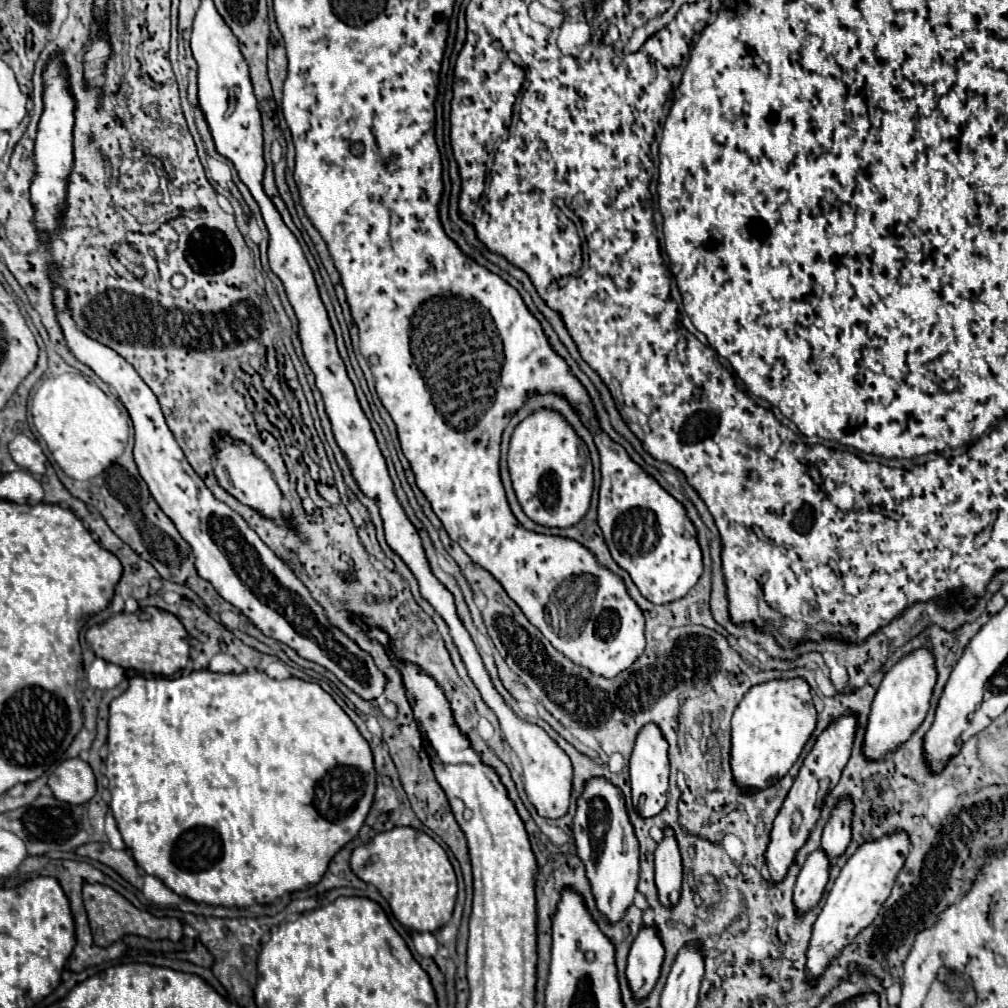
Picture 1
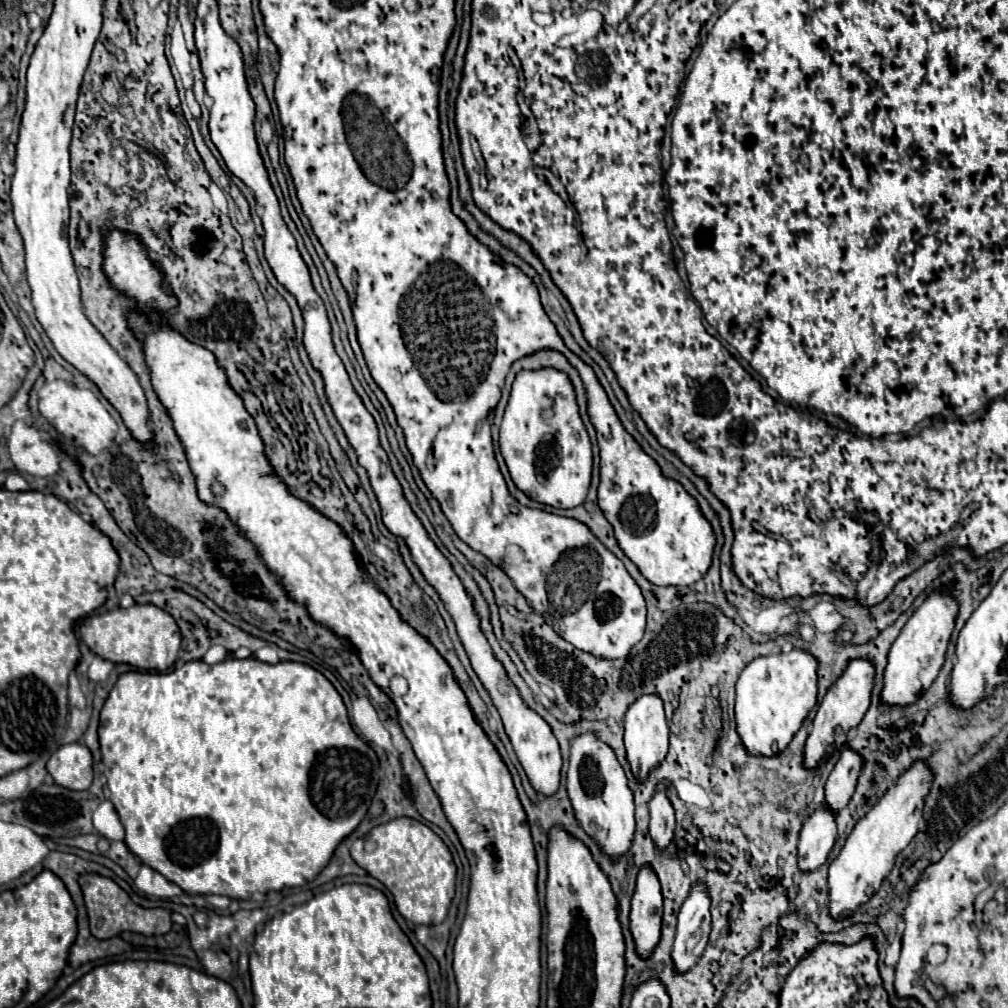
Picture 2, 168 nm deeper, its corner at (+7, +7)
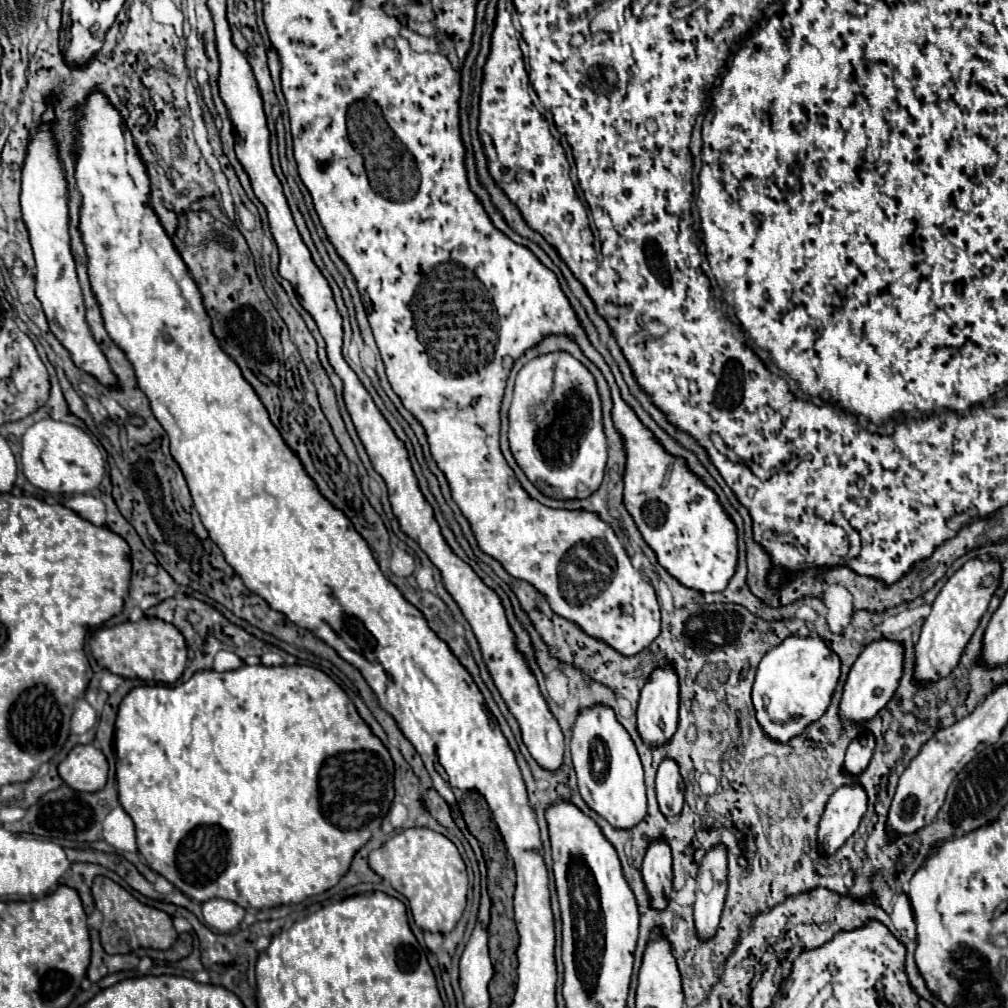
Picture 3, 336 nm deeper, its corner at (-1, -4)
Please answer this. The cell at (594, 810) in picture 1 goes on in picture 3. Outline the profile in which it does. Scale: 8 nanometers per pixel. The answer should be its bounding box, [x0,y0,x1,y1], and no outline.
[572,704,646,828]

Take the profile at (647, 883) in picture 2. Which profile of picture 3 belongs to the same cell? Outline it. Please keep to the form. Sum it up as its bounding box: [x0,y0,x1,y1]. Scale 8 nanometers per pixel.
[642,838,672,910]

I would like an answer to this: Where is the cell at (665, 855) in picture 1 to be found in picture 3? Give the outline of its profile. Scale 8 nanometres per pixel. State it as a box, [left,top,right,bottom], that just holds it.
[656,758,684,818]

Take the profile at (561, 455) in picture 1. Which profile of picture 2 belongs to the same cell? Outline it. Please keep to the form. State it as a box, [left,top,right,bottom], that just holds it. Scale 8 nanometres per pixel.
[500,369,592,509]

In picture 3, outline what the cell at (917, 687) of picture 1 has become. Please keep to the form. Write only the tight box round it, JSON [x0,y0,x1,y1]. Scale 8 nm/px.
[914,558,1002,684]

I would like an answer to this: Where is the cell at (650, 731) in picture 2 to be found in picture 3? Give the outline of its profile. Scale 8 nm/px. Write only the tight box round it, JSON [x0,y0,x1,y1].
[638,664,678,746]

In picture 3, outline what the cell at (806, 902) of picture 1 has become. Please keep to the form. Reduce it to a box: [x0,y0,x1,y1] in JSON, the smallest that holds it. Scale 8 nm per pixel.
[818,784,868,854]

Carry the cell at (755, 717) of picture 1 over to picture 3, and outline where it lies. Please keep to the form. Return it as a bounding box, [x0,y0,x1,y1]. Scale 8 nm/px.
[752,634,840,742]

